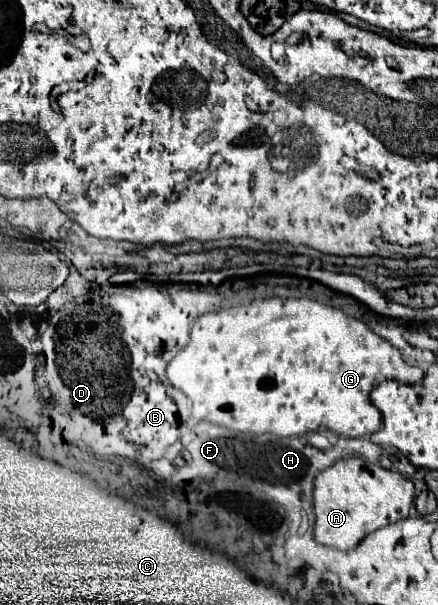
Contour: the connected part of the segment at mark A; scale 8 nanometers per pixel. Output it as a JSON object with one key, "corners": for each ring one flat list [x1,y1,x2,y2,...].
{"corners":[[342,458,314,478,314,538,324,546,352,550,366,534,402,520,414,500,414,484,368,460]]}

